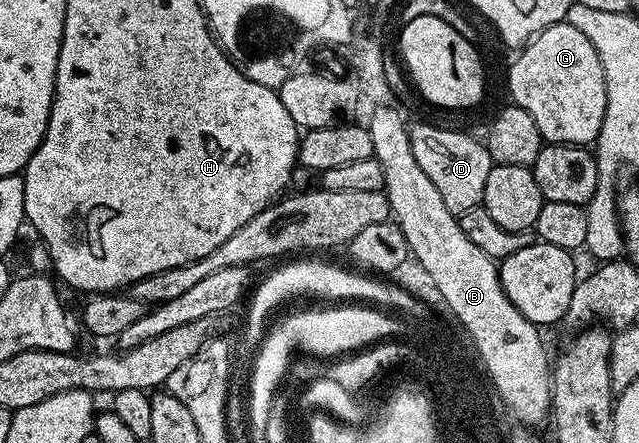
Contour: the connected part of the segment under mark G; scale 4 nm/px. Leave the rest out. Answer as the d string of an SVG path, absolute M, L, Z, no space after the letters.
M563 20L537 34L514 57L517 58L509 69L510 98L512 104L535 119L542 142L592 146L603 127L607 91L603 63L599 63L591 39L579 27L571 27Z

